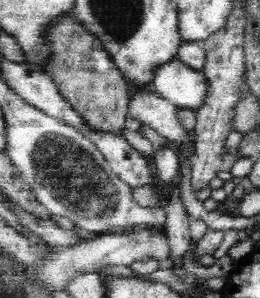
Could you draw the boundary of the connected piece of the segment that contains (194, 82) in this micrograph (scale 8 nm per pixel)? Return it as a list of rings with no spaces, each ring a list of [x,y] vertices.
[[[177,55],[156,69],[153,82],[152,89],[176,108],[196,112],[205,103],[208,82],[203,72],[182,63]]]

